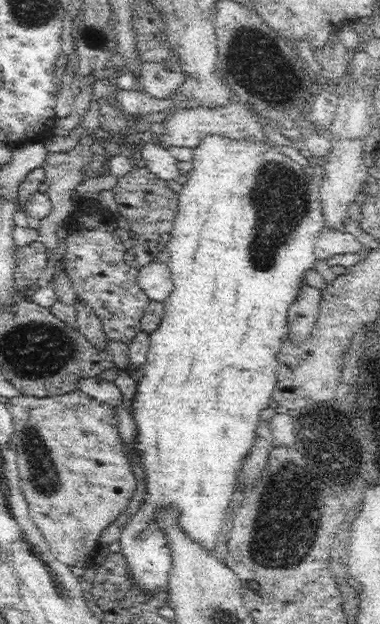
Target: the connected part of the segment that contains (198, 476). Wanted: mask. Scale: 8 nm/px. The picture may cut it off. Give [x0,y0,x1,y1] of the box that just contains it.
[120,136,327,602]

